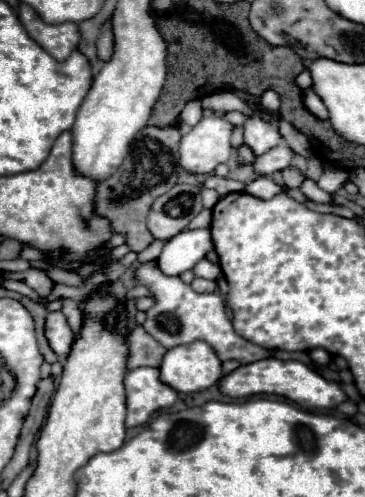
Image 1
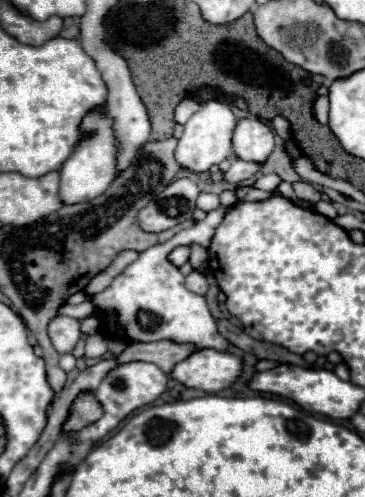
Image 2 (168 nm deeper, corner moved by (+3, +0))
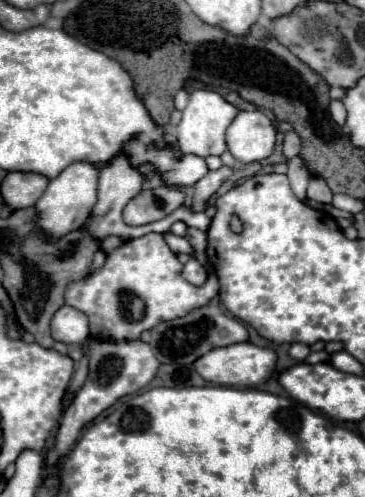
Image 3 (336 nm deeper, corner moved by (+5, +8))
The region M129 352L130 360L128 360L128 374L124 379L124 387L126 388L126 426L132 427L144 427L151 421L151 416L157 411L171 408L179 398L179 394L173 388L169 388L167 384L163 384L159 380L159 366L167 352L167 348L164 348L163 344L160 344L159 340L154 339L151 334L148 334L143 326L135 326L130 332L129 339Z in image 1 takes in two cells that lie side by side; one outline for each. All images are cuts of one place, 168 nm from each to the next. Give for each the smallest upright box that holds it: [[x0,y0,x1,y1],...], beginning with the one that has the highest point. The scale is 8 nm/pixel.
[[128,326,167,370],[124,367,179,427]]

